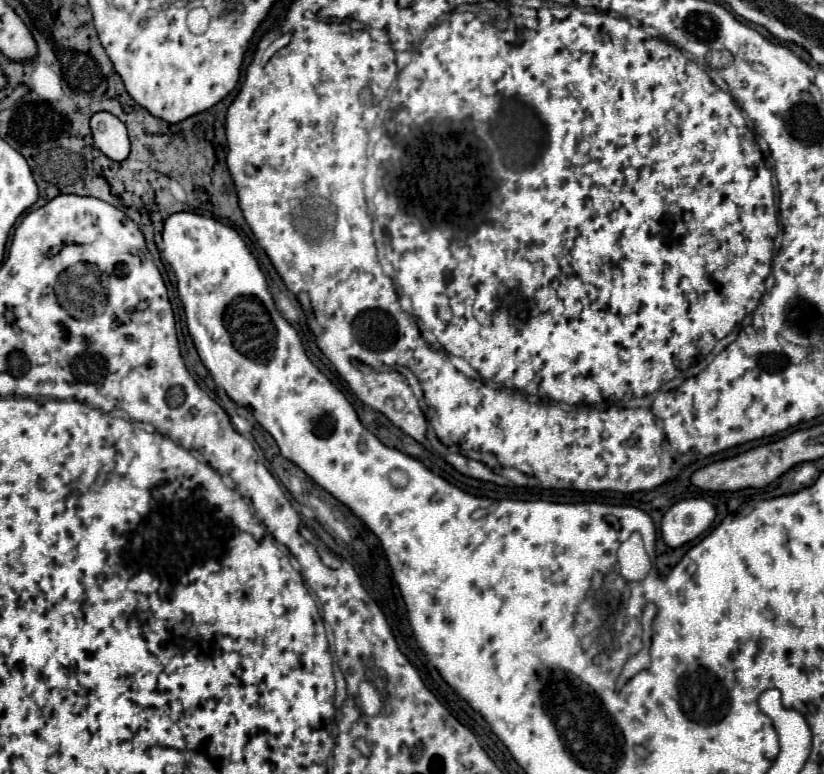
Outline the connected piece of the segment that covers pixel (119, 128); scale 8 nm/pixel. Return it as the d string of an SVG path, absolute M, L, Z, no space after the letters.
M98 112L90 120L94 144L96 148L106 154L110 160L122 162L130 154L130 140L126 126L110 112Z

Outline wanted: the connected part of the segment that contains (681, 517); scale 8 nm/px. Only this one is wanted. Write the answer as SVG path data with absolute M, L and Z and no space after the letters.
M704 498L676 502L662 518L662 538L668 546L682 546L708 530L716 516L714 506Z

